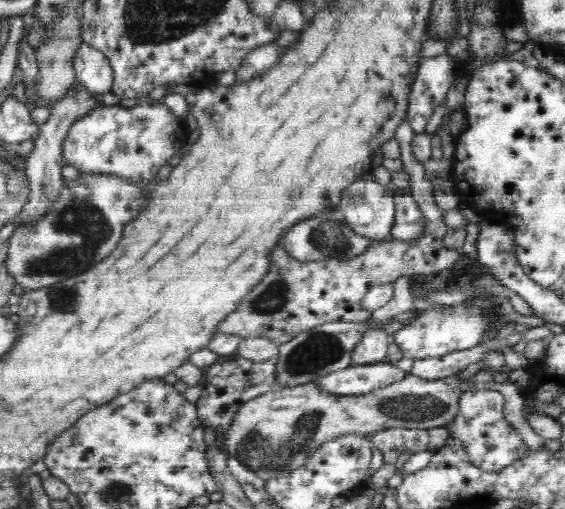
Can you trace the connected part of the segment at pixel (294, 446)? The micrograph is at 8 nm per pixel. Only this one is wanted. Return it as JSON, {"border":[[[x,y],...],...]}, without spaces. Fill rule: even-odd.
{"border":[[[455,373],[437,380],[406,374],[381,392],[373,392],[373,396],[349,395],[349,400],[341,400],[341,395],[325,396],[315,383],[274,388],[237,408],[220,444],[229,457],[240,460],[255,473],[266,470],[264,476],[269,471],[287,474],[301,468],[305,456],[325,441],[343,434],[366,435],[388,428],[430,429],[451,424],[460,407],[463,390],[459,386],[459,373]]]}

